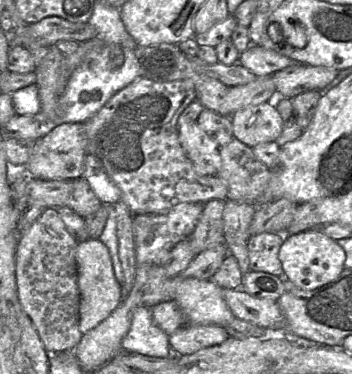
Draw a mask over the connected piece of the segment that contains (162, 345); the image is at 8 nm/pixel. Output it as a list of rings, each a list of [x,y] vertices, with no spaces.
[[[140,306],[133,311],[130,328],[121,347],[130,353],[168,358],[170,335],[156,325],[151,311],[151,307],[147,306]]]

